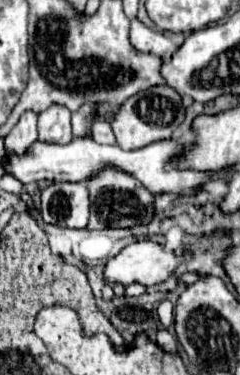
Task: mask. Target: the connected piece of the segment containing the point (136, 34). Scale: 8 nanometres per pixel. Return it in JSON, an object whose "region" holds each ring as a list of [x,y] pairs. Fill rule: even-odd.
{"region":[[[136,18],[132,20],[132,26],[130,26],[130,42],[132,42],[132,46],[136,50],[148,52],[148,54],[156,54],[162,60],[170,60],[176,54],[176,50],[178,50],[178,46],[170,38],[166,38],[164,34],[156,32],[156,30],[146,28]]]}

